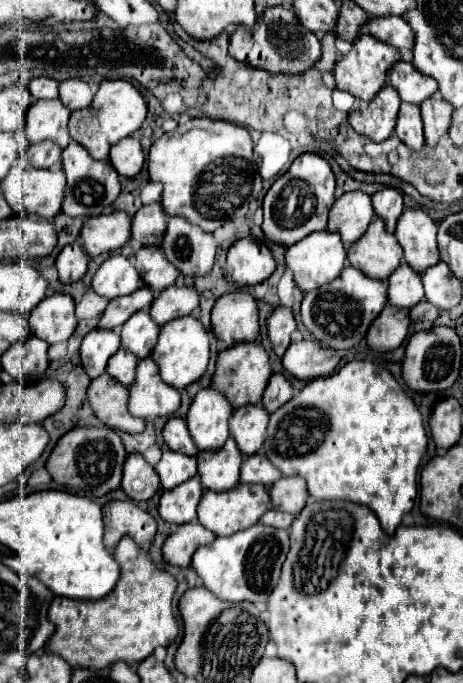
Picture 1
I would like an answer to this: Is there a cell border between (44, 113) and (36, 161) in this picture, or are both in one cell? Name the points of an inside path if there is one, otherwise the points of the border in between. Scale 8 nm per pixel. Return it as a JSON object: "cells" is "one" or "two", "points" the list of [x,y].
{"cells":"two","points":[[30,144],[37,144],[38,142],[43,142],[44,140],[51,140],[53,141],[53,143],[60,145],[63,149]]}

